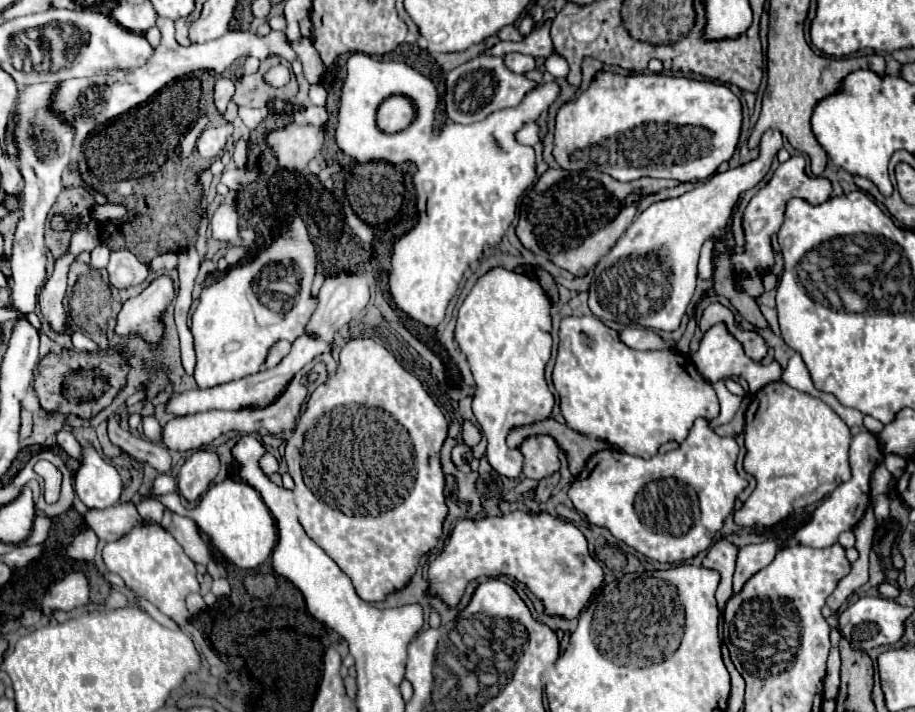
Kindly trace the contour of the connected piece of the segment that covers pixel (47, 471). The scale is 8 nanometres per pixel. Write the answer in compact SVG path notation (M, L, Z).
M39 461L33 467L33 471L39 477L43 477L43 481L45 481L45 501L55 503L59 499L59 491L61 491L61 479L63 479L61 471L49 461Z

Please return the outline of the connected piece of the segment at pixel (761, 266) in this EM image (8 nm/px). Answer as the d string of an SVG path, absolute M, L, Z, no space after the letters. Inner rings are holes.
M801 155L791 157L789 161L781 163L771 181L761 187L755 197L749 201L745 213L743 213L743 233L745 233L745 251L737 253L731 257L731 269L735 273L737 285L749 293L751 297L759 297L763 289L763 275L771 273L771 267L775 265L775 255L773 255L773 245L771 245L771 235L779 231L785 219L785 207L793 197L805 199L811 205L821 205L827 201L831 195L831 183L823 177L809 177L805 173L805 159Z

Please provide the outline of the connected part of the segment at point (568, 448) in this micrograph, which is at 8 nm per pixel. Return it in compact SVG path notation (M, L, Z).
M547 419L547 421L539 421L539 423L533 423L533 425L527 425L527 427L521 427L521 429L515 429L513 433L509 433L507 437L507 443L511 449L519 447L527 437L533 437L533 435L551 435L559 449L563 449L567 453L567 461L569 461L569 471L573 475L581 473L585 461L607 447L607 441L601 441L601 439L595 439L595 437L587 437L567 425L561 425L553 419Z

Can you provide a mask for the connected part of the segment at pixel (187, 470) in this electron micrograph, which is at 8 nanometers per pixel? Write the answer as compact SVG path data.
M205 449L195 451L191 459L185 461L185 465L177 475L179 495L185 497L185 501L189 503L199 501L201 495L209 489L217 471L219 471L219 459L213 451L205 451Z

